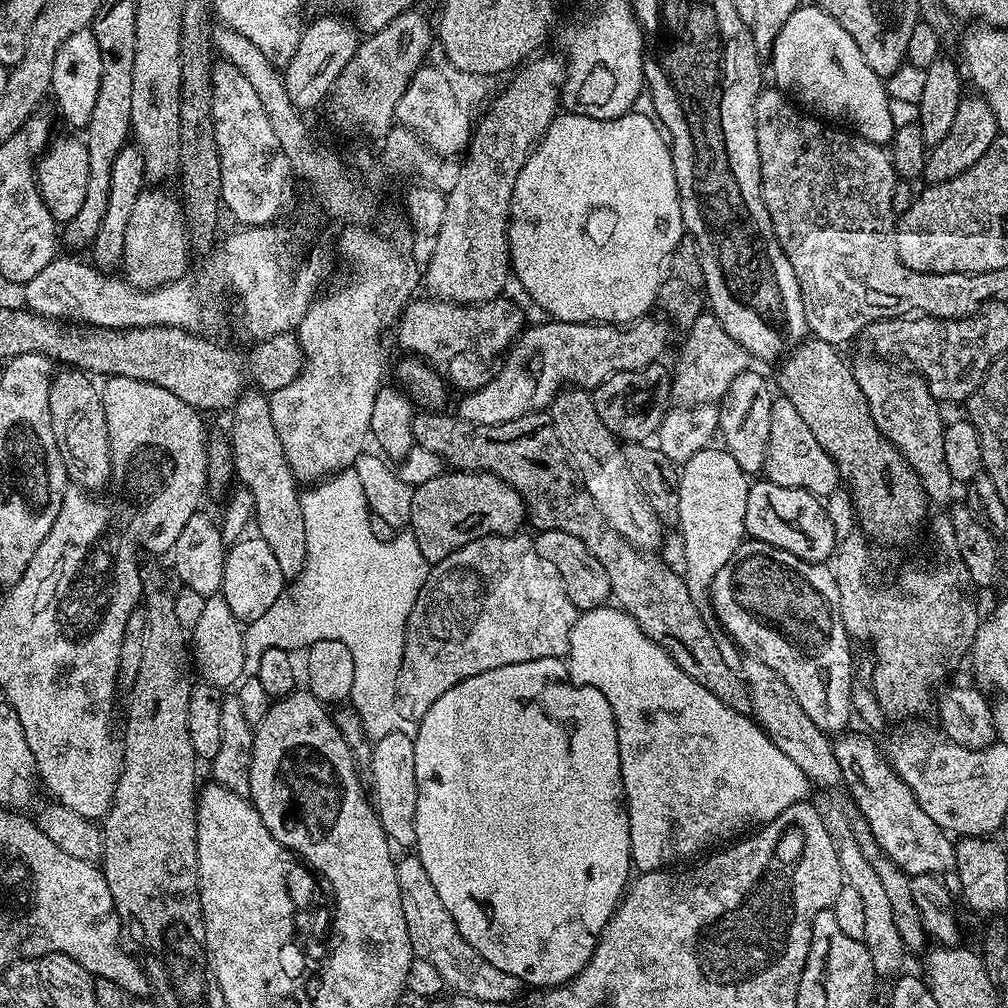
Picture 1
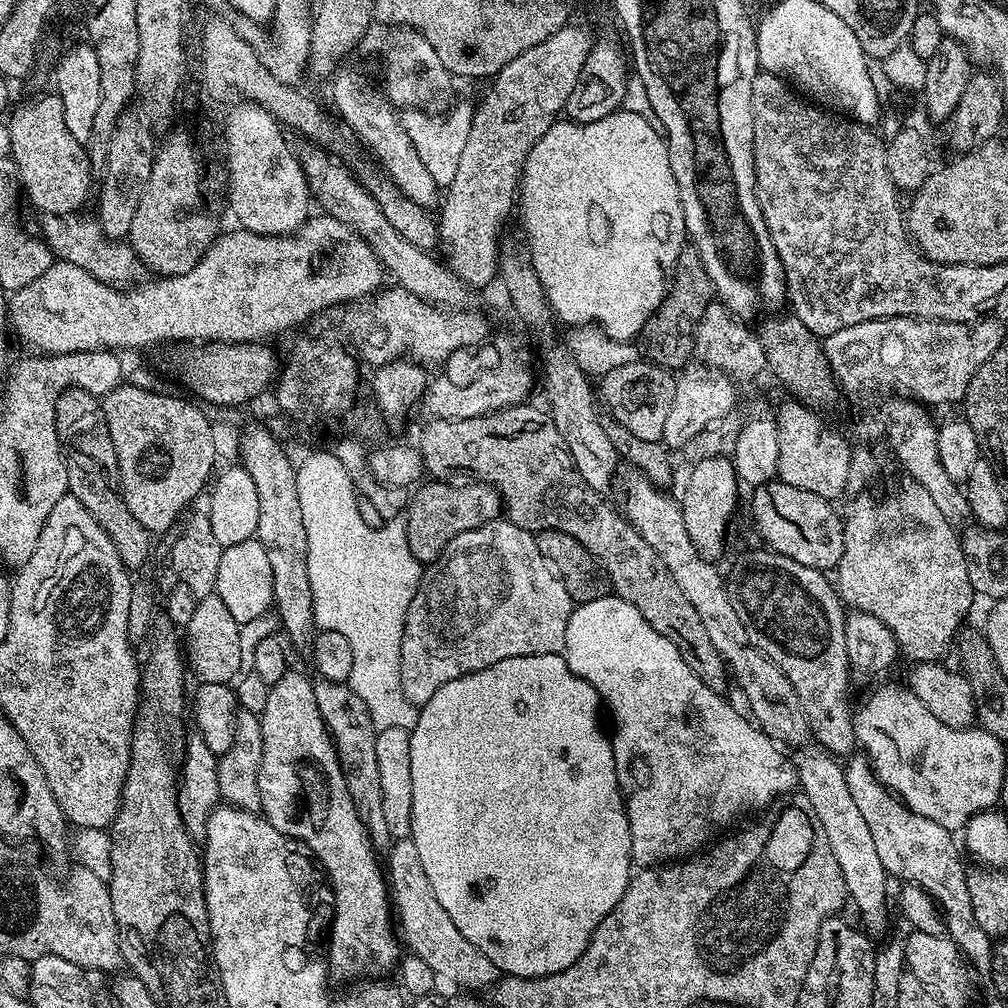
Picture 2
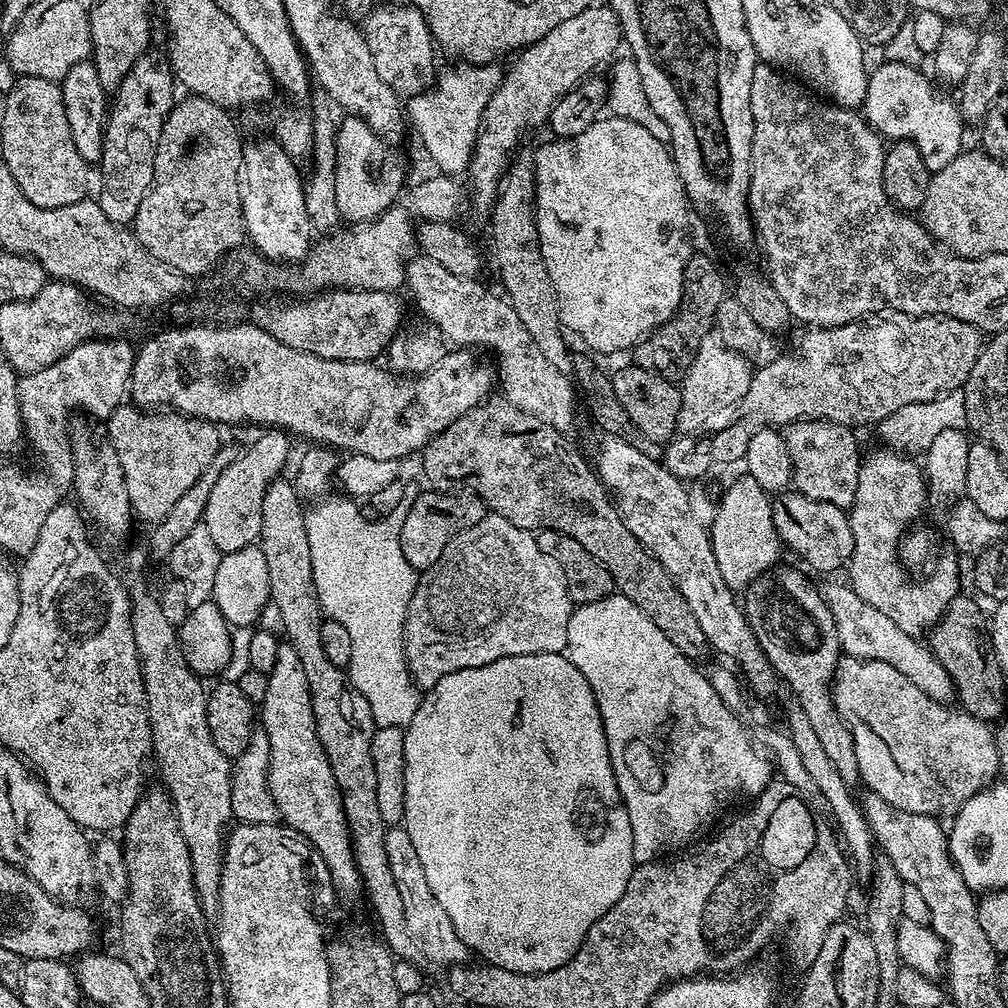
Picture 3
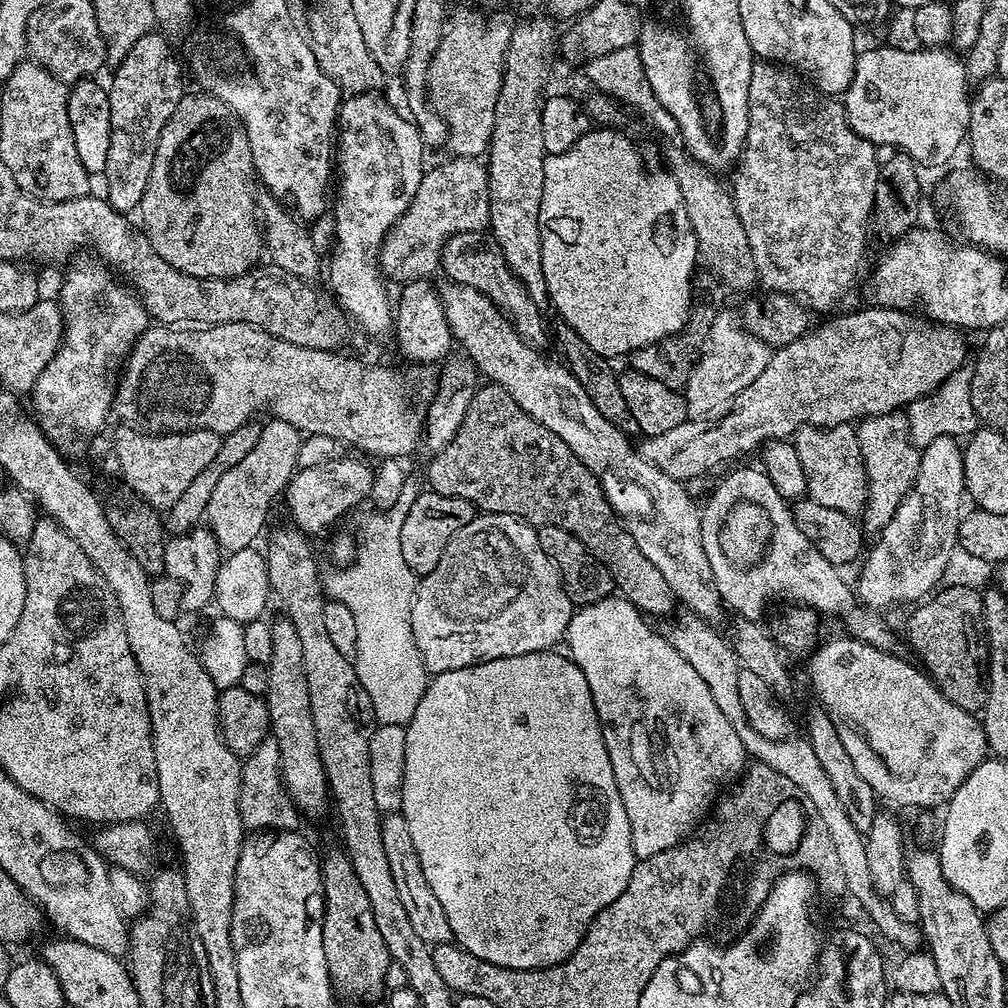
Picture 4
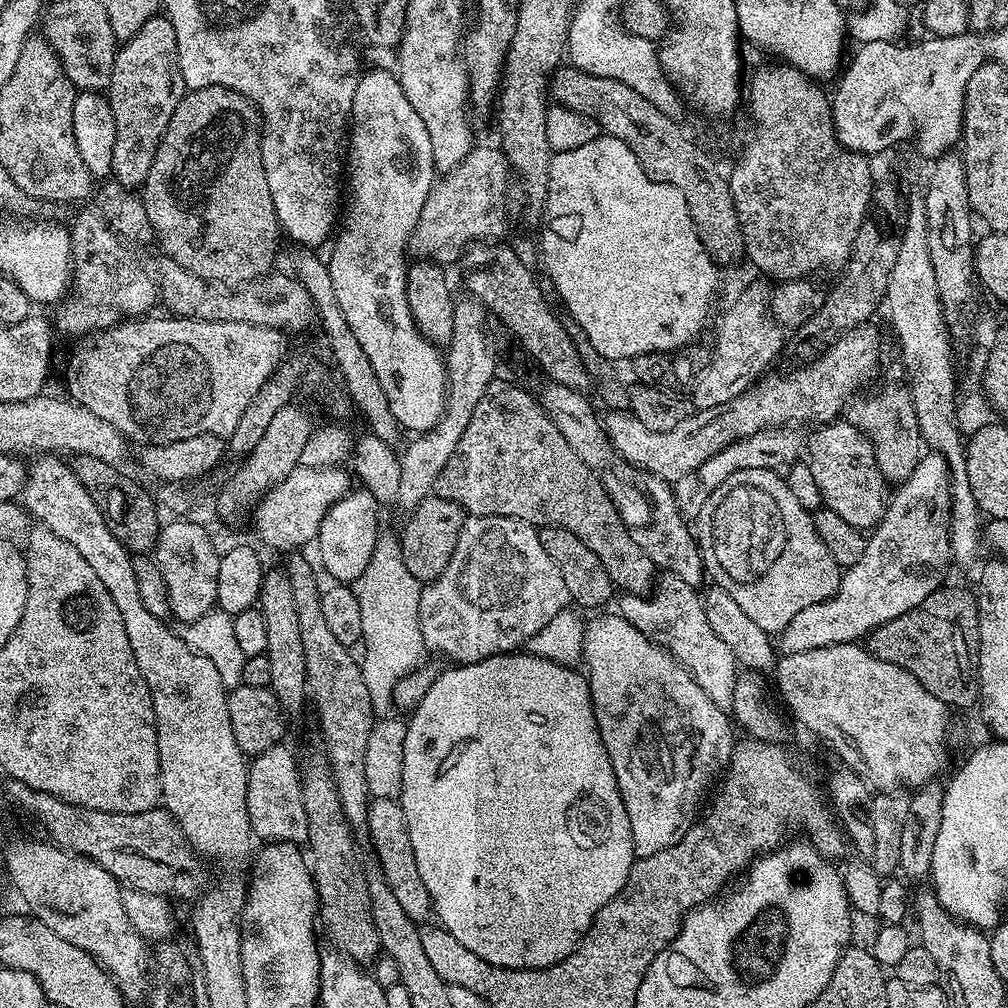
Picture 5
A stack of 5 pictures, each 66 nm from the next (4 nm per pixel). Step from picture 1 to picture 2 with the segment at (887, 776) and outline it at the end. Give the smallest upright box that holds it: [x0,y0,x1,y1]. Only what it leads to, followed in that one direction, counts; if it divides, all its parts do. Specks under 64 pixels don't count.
[843,754,994,970]

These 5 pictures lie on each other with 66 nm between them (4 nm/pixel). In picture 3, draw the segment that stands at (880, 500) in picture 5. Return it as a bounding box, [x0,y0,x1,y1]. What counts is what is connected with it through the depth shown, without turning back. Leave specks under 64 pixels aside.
[784,420,862,510]

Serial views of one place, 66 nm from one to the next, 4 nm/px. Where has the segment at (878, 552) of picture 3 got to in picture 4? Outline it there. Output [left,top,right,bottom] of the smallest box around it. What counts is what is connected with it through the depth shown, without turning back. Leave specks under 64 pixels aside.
[855,410,921,530]

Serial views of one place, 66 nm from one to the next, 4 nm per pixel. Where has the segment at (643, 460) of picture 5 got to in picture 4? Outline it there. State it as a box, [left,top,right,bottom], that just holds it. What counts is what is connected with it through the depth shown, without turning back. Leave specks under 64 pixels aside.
[638,307,969,482]

